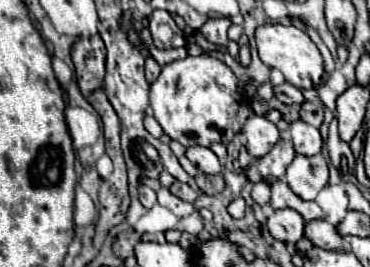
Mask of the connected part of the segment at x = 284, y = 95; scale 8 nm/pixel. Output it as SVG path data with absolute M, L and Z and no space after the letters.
M282 83L282 85L274 87L274 91L276 91L276 97L286 105L302 105L304 103L304 95L300 93L300 89L296 89L290 83Z

